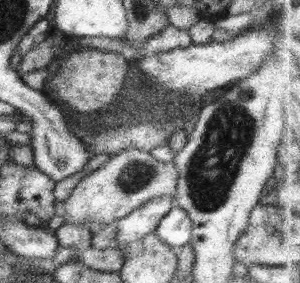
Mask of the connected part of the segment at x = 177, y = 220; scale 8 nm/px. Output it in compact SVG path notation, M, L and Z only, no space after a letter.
M177 205L159 222L156 234L171 248L180 250L192 236L193 222L189 214Z

